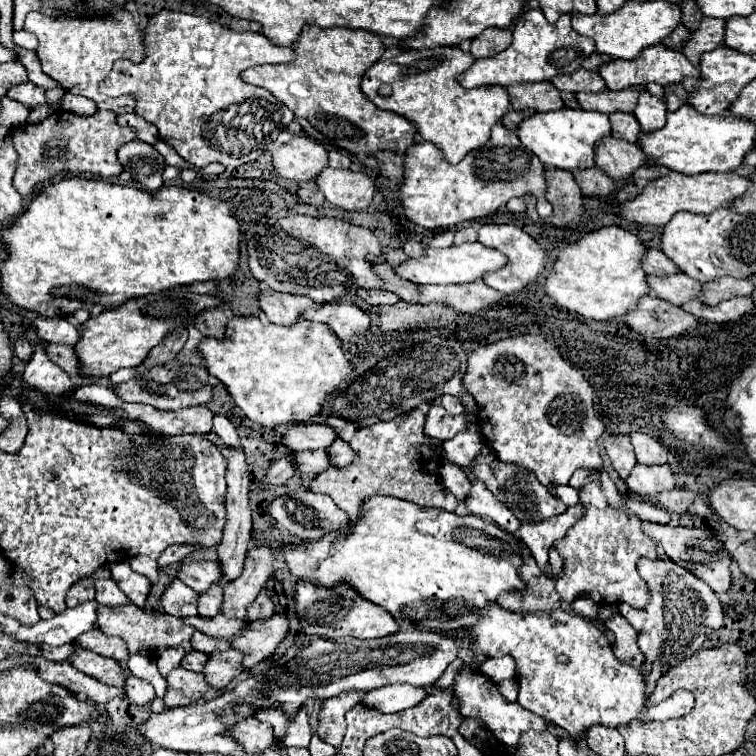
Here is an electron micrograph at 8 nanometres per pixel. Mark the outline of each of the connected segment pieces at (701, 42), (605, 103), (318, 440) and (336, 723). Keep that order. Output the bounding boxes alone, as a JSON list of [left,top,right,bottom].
[[683,17,727,63],[577,87,645,113],[281,423,339,451],[319,691,367,747]]

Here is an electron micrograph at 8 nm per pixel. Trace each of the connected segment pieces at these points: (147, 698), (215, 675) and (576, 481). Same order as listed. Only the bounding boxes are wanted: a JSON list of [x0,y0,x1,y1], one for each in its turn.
[[125,677,155,705],[203,649,243,689],[569,471,597,489]]

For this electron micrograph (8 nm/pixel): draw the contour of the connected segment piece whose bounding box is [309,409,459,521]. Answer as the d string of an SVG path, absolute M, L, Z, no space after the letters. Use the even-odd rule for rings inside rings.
M413 409L405 415L405 419L403 415L399 415L391 421L381 421L359 429L349 442L357 453L354 461L343 469L335 467L323 471L311 481L309 489L329 495L351 521L361 515L361 503L373 495L403 497L423 507L441 507L455 511L459 501L453 493L449 493L449 489L445 489L445 485L441 485L439 477L441 455L437 457L437 449L441 449L443 441L429 439L423 433L423 425L425 413L421 409Z

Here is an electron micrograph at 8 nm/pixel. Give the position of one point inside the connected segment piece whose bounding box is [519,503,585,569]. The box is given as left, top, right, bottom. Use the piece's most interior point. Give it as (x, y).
(539, 537)

